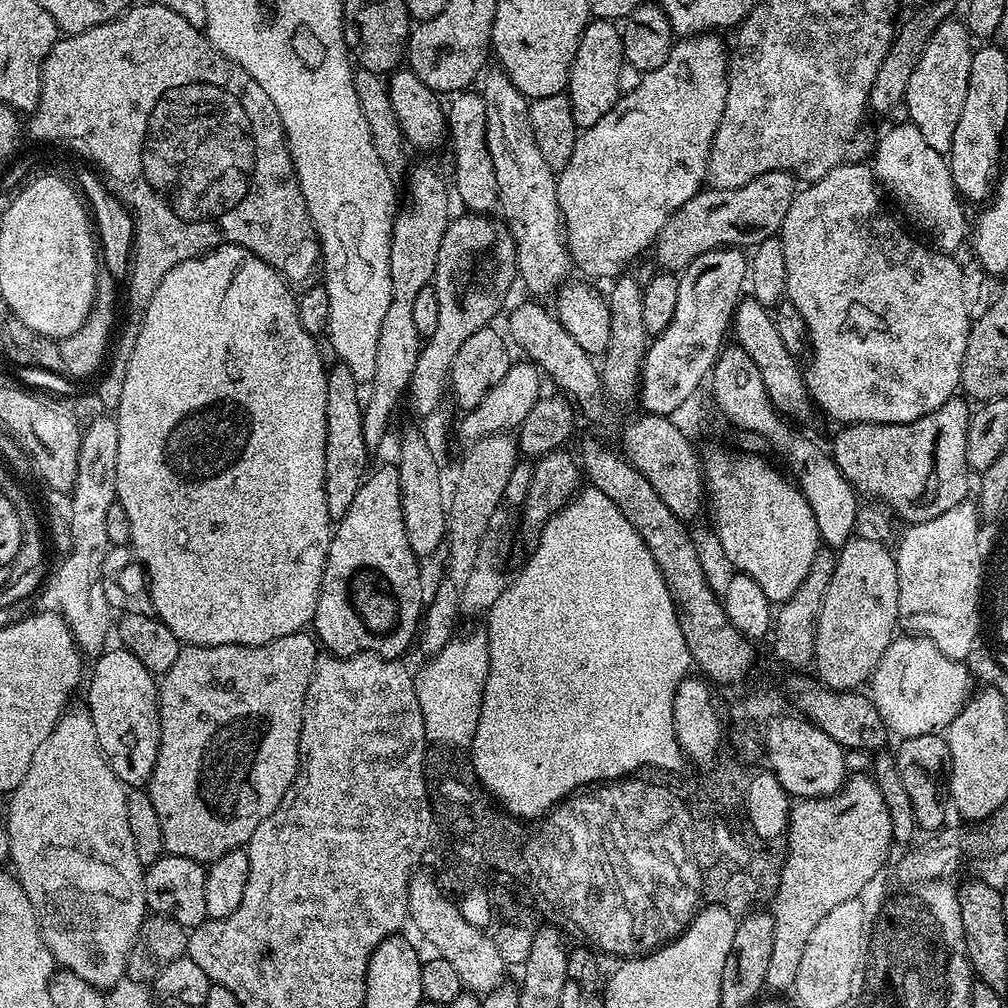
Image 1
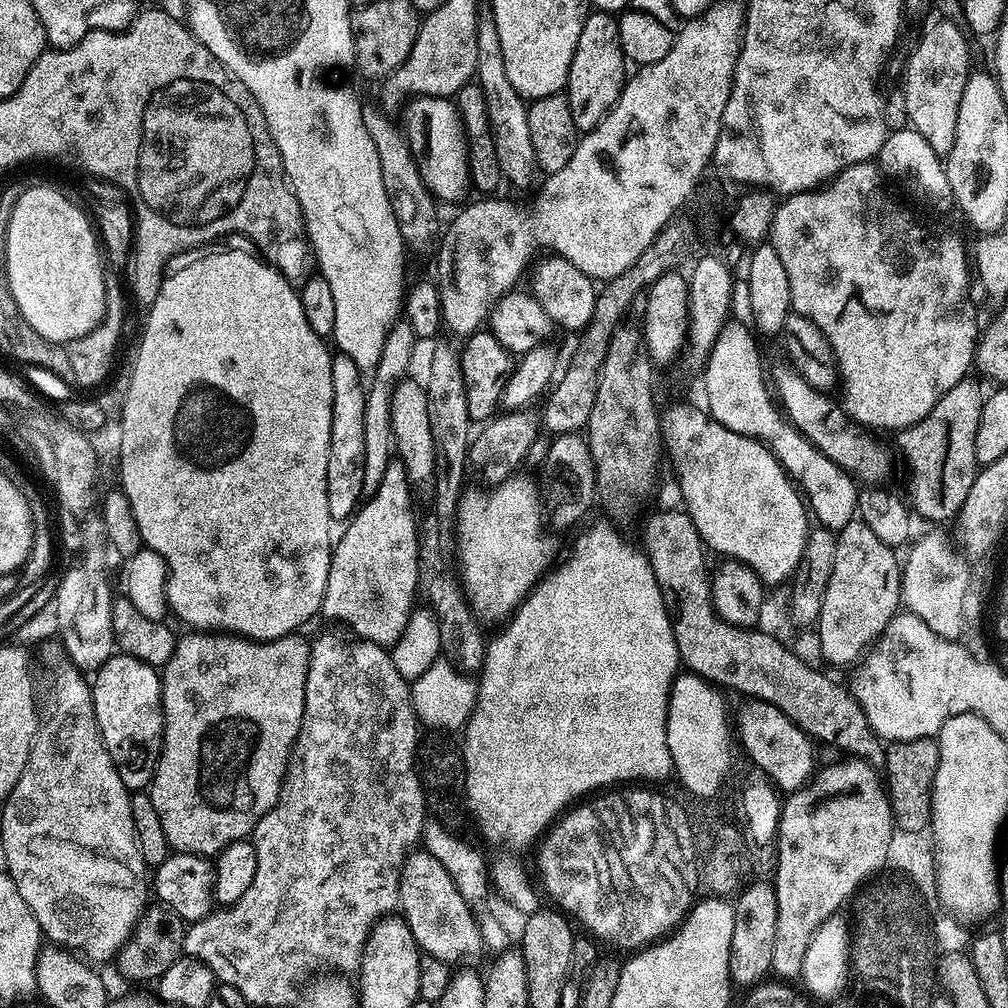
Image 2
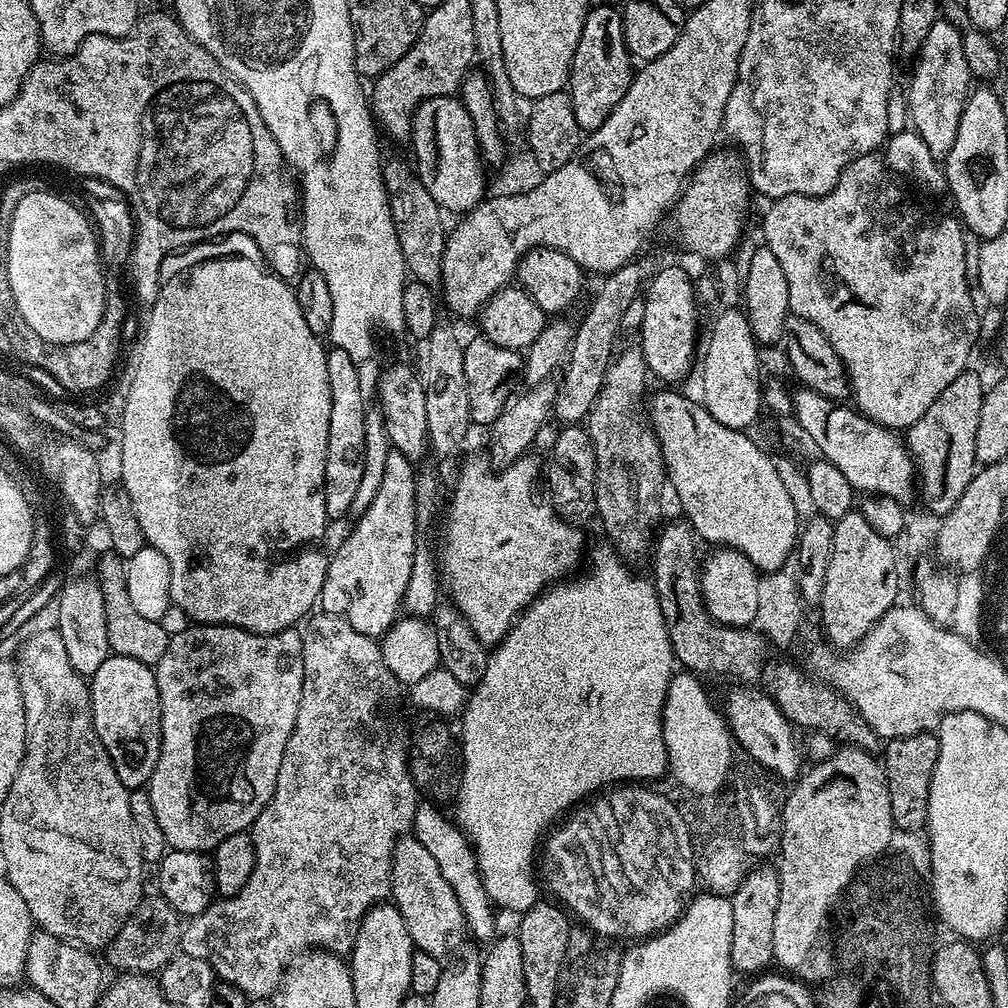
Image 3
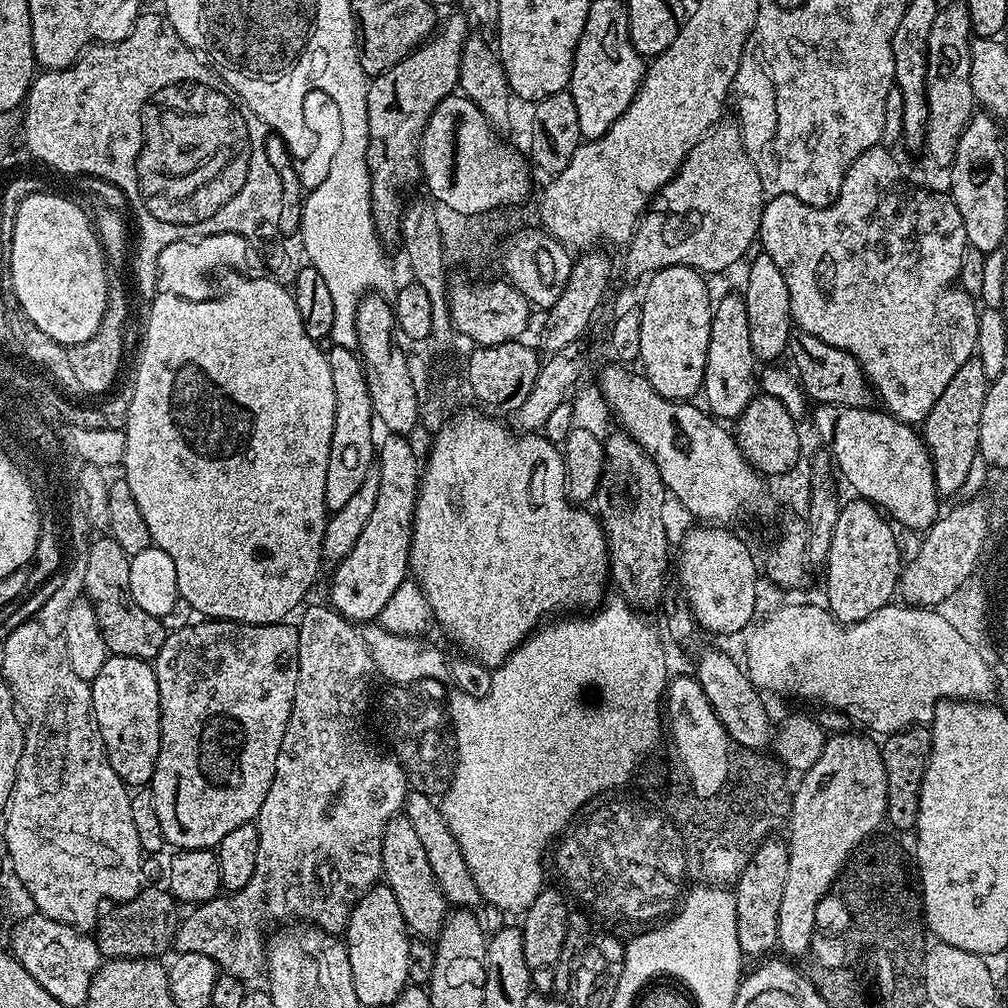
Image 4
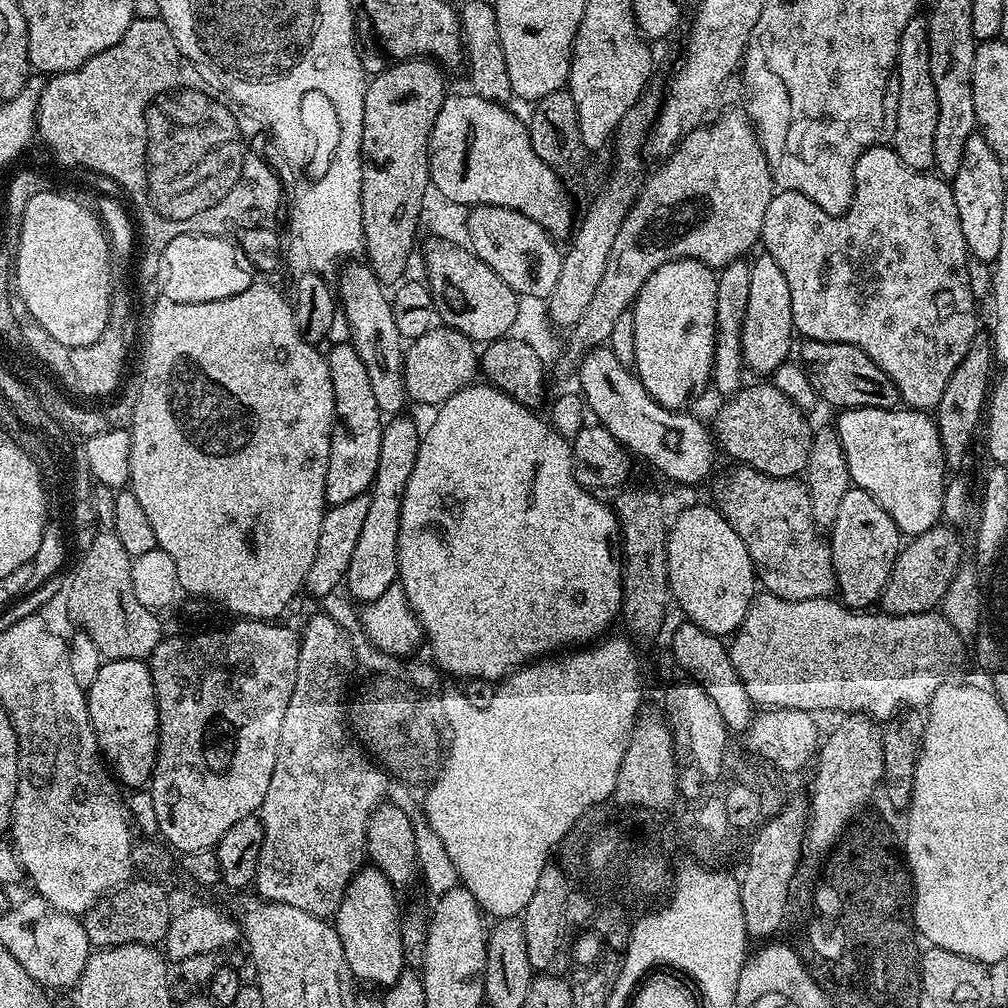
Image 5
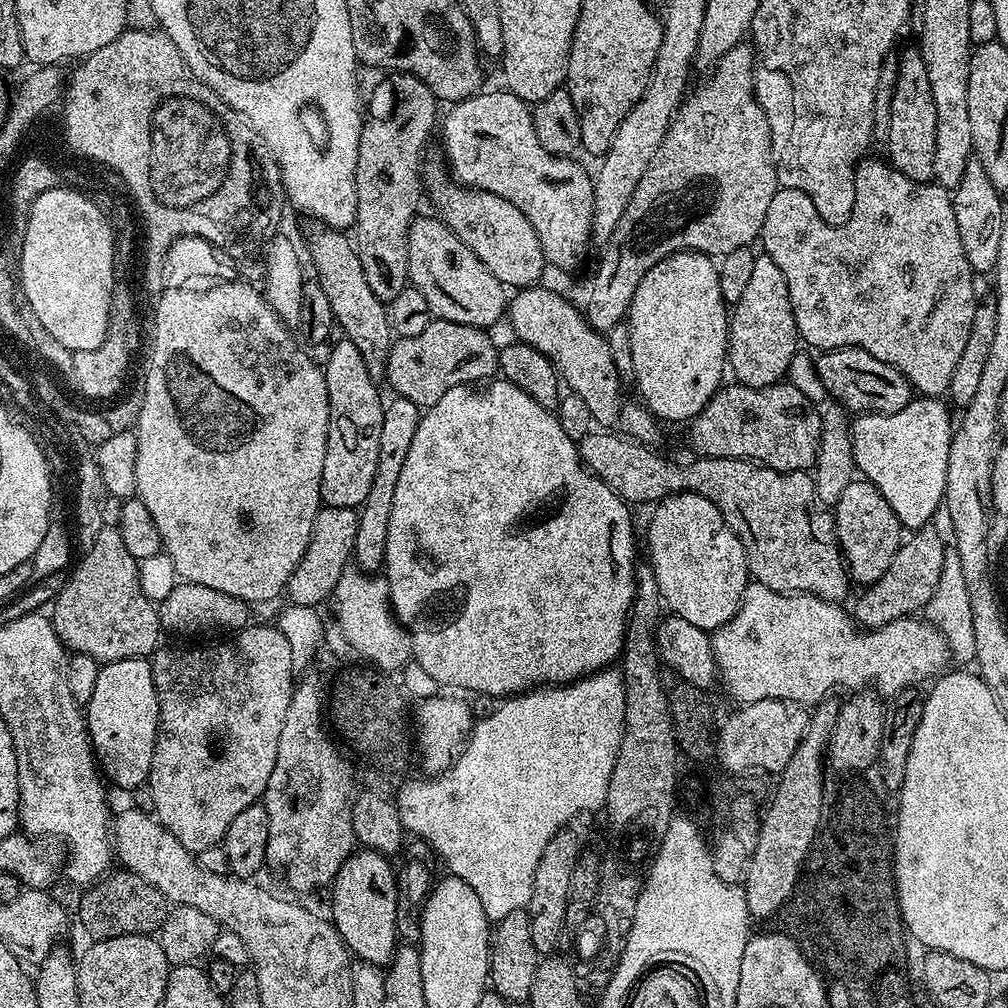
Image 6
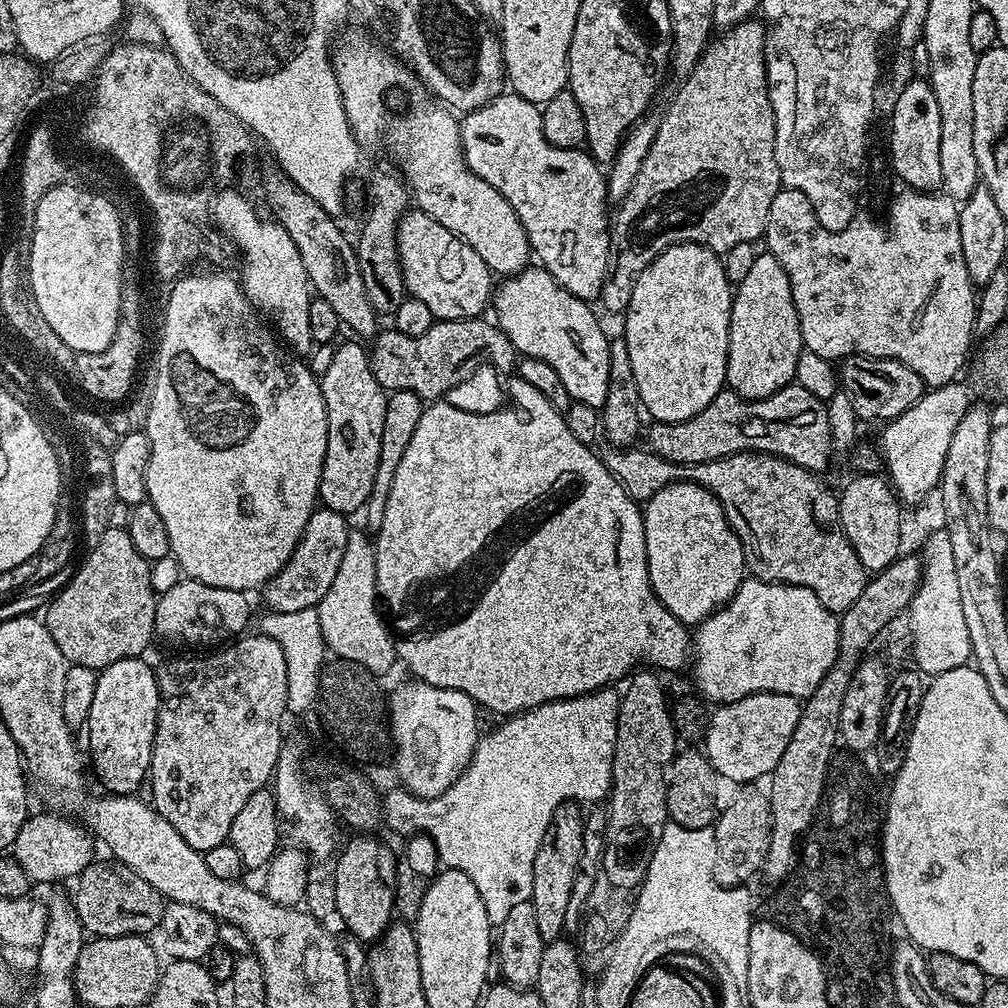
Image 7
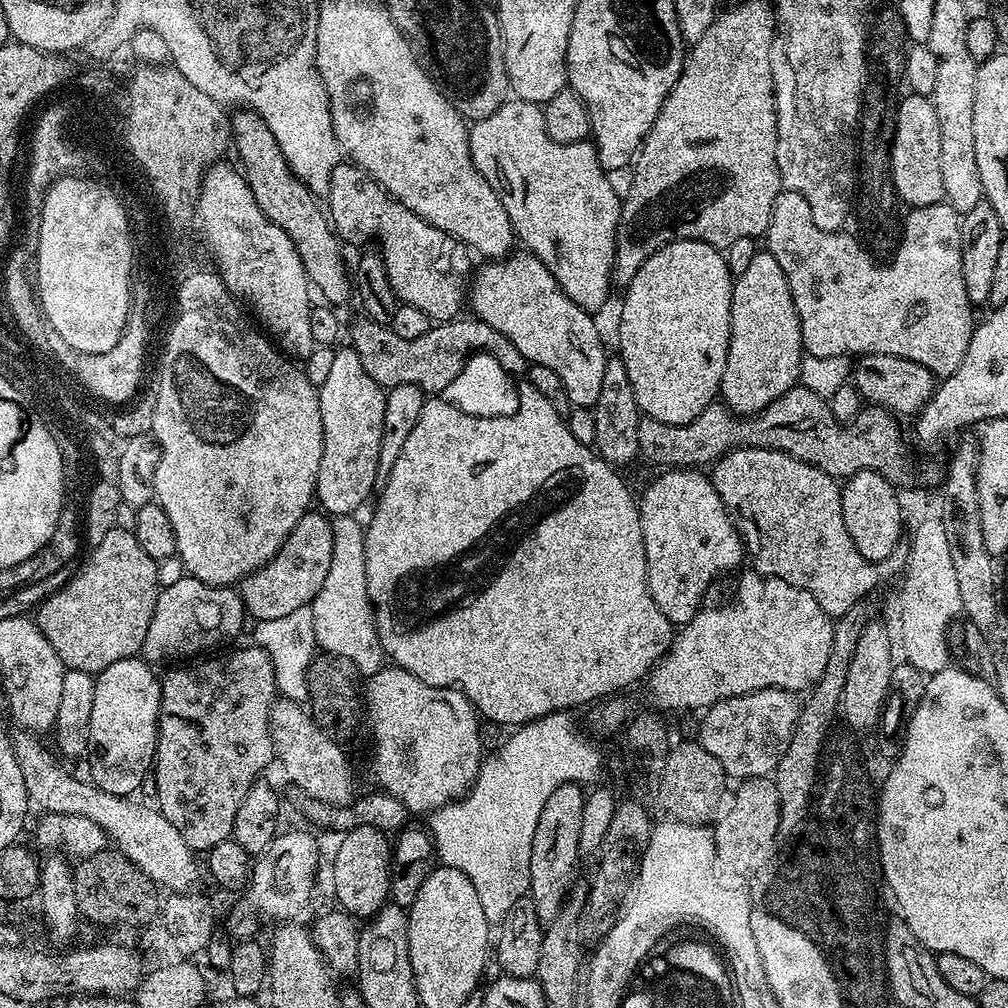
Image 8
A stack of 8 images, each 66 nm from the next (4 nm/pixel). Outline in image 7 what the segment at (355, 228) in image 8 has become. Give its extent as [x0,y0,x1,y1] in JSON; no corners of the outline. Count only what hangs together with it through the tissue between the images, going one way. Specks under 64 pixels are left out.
[396,210,494,320]

